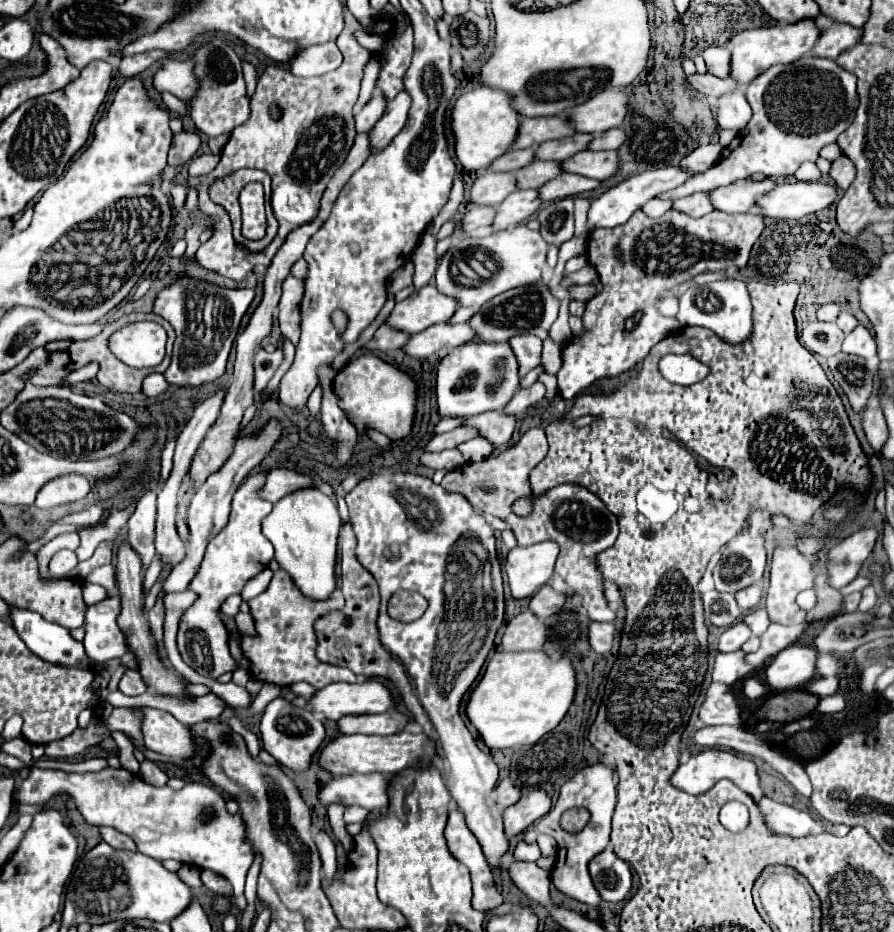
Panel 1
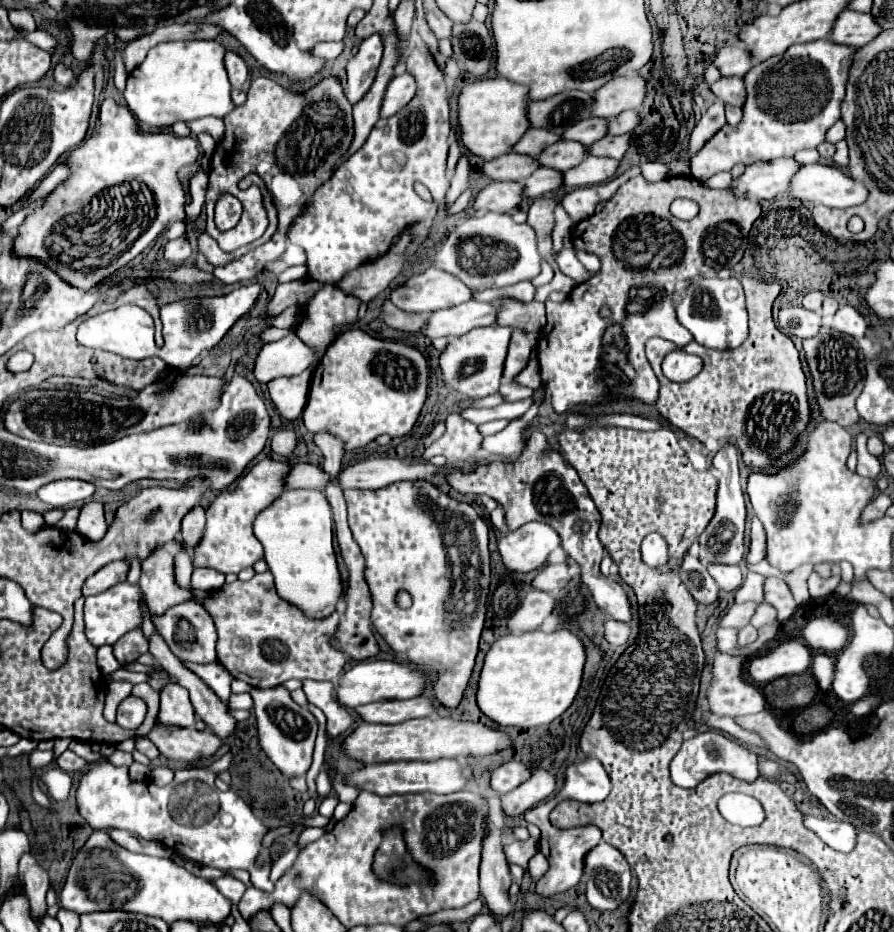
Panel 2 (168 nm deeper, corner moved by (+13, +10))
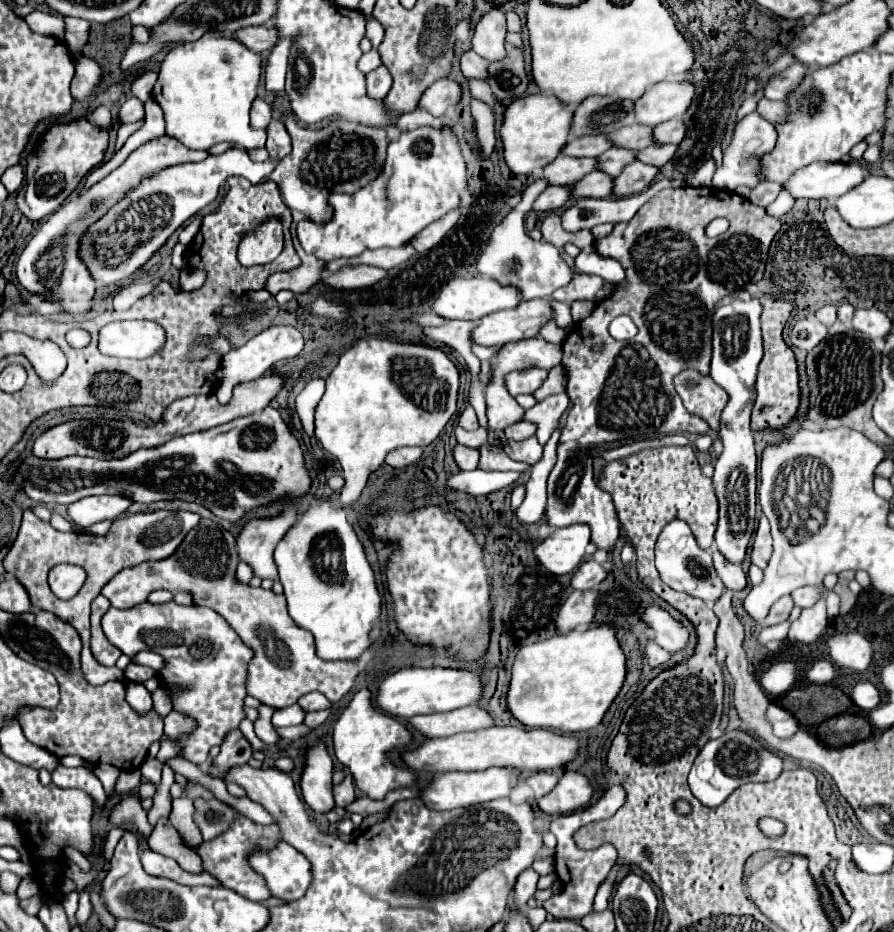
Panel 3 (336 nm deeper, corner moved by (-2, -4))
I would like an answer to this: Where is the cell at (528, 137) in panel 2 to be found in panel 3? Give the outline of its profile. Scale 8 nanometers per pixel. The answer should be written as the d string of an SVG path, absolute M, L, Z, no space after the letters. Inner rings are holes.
M592 134L592 136L582 136L582 138L574 138L568 142L568 146L564 148L566 156L600 156L602 152L610 150L612 142L610 136L606 134Z

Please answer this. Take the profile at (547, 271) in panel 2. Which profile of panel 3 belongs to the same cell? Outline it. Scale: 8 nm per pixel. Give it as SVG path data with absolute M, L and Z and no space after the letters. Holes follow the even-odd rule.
M551 300L551 304L557 325L562 329L566 329L573 322L570 307L555 300Z

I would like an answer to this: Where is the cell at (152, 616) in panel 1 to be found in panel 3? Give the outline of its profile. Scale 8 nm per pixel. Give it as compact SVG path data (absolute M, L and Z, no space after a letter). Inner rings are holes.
M147 757L144 760L144 764L140 766L140 772L142 772L142 776L144 776L144 780L146 782L152 782L152 784L158 784L160 782L160 778L162 778L162 762L160 760L156 760L156 758Z

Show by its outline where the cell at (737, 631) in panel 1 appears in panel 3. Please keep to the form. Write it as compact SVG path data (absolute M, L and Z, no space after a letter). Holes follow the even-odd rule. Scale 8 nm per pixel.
M784 596L784 598L780 598L780 600L772 606L768 618L766 618L762 624L764 624L764 626L772 626L772 624L780 624L780 622L784 622L784 620L790 616L792 608L794 608L794 600L792 600L792 596Z

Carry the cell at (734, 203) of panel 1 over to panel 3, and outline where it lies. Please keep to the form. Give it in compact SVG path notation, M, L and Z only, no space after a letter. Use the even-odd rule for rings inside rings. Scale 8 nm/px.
M814 162L788 180L790 194L806 200L834 200L872 176L866 162Z

